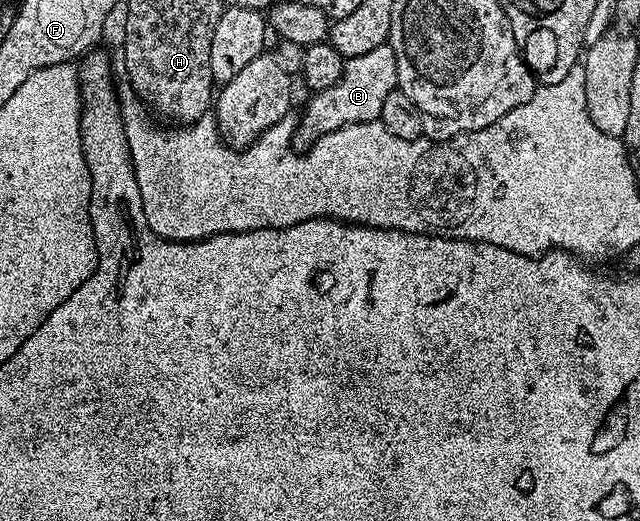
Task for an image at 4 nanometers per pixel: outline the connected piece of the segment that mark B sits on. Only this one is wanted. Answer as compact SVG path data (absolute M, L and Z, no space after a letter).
M387 45L345 60L343 77L339 77L331 89L314 91L308 96L309 104L297 119L296 142L301 145L311 144L319 137L349 123L378 122L383 113L383 101L387 101L387 93L395 90L398 90L395 53Z

